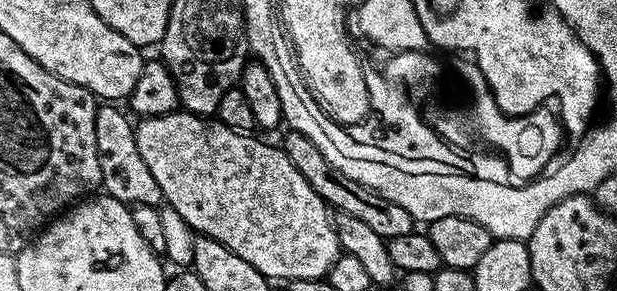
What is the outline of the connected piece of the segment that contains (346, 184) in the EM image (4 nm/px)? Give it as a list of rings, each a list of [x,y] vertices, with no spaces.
[[[291,130],[285,133],[282,147],[286,158],[294,162],[294,170],[298,170],[298,174],[302,174],[306,182],[310,182],[312,189],[323,198],[329,209],[351,214],[354,218],[366,222],[366,226],[371,226],[387,241],[398,238],[398,234],[410,234],[414,231],[412,215],[402,210],[398,202],[390,202],[390,198],[382,198],[382,194],[370,190],[370,186],[362,186],[362,182],[354,182],[354,178],[346,178],[346,174],[342,174],[342,170],[338,170],[338,166],[328,161],[322,154],[322,150],[318,150],[318,146],[314,146],[314,142],[306,138],[306,134],[298,134]]]

